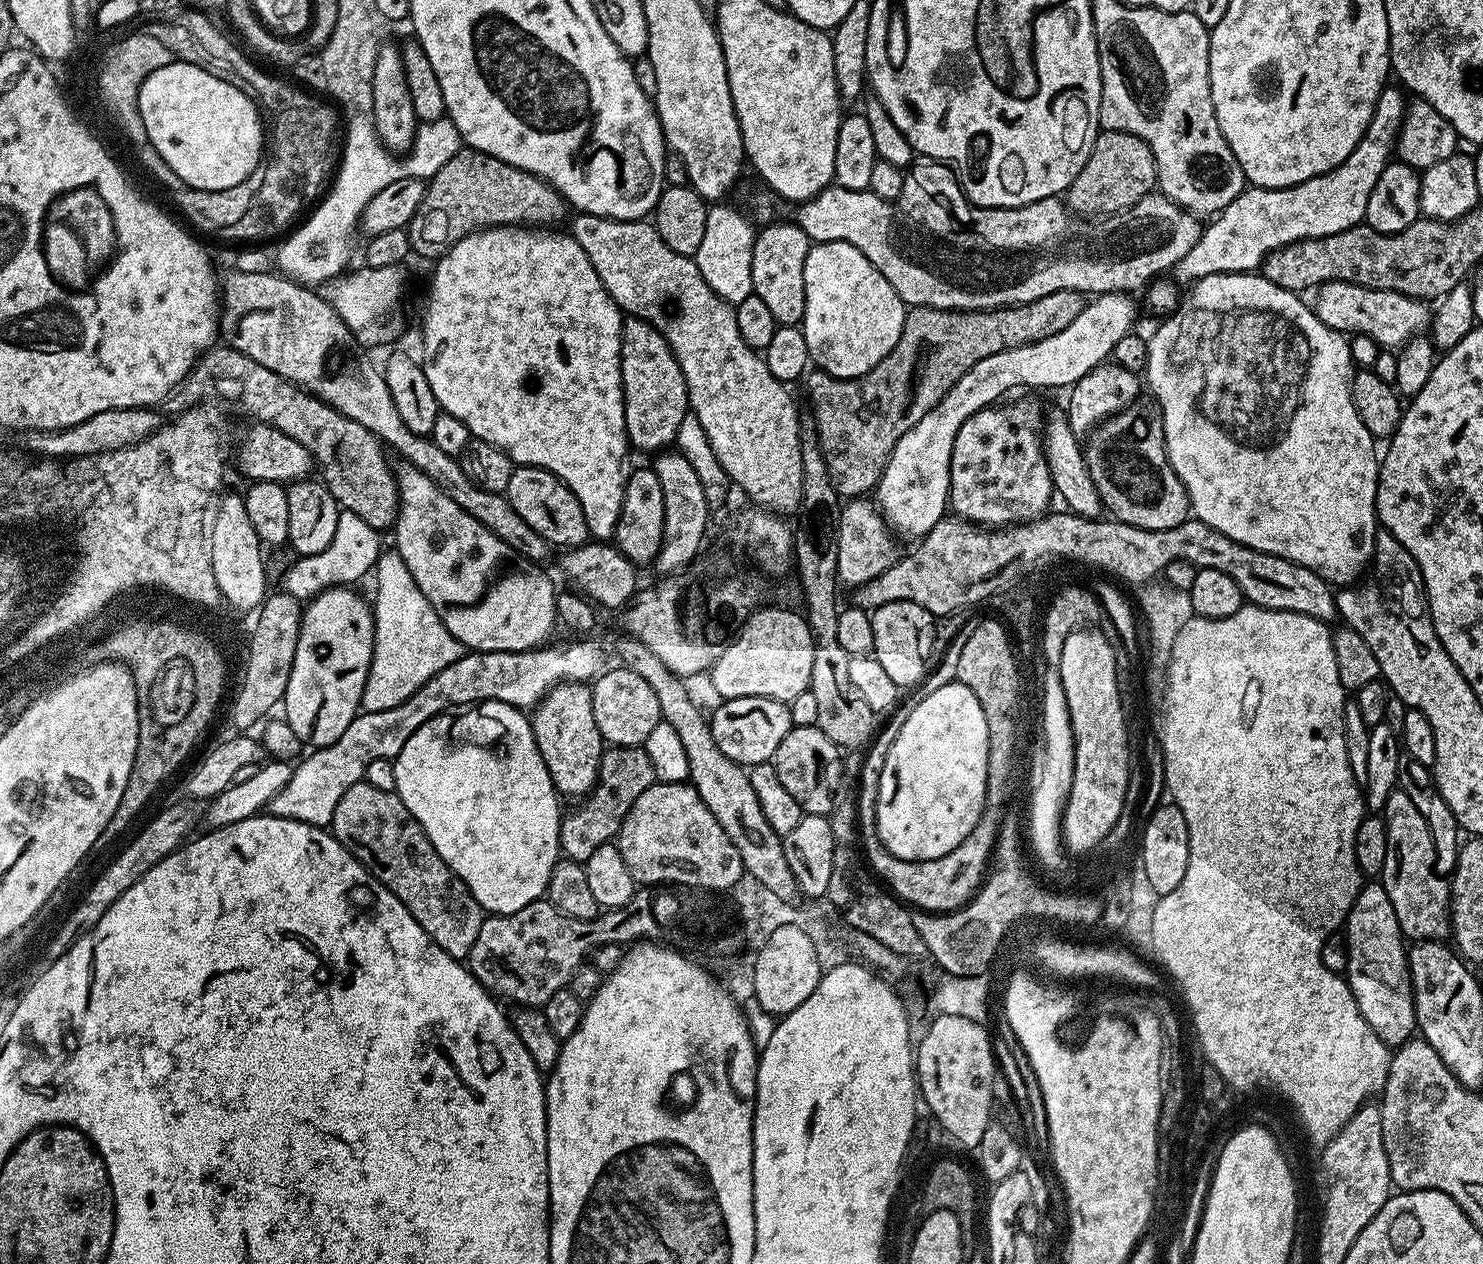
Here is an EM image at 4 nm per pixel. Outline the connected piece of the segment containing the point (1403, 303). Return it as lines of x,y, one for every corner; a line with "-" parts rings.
1328,280
1315,289
1317,318
1336,332
1368,335
1384,350
1399,350
1404,343
1427,333
1434,319
1433,309
1427,300
1415,300
1412,296
1387,292
1384,288
1363,288
1360,284

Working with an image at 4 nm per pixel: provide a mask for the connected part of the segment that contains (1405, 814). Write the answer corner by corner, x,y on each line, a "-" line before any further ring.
1395,790
1386,800
1382,811
1386,822
1386,866
1382,873
1382,883
1386,894
1390,894
1390,903
1394,906
1394,914
1398,914
1398,926
1409,941
1449,939
1452,931
1452,890
1449,881
1436,872
1436,854
1434,838
1431,837
1430,826
1421,811
1414,806
1410,795

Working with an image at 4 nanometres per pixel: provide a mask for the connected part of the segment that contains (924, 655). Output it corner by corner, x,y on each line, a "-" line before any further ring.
890,602
881,608
871,609
874,626
874,655
882,662
886,675
901,690
911,690
930,671
930,648
934,643
937,617
918,602

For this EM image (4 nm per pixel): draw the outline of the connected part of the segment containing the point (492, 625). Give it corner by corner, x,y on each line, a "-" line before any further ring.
407,462
401,463
401,465
401,468
395,469
398,489
398,515
394,525
394,533
396,532
394,548
400,553
402,562
406,562
410,574
414,574
414,582
418,586
418,590
422,590
422,594
426,594
430,606
434,606
434,610
442,618
446,630
450,630
450,634
454,634
454,638
458,643
464,645
465,649
474,652
530,652
534,648
541,647
547,641
544,639
551,634
552,627
557,627
558,624
556,619
558,588
552,585
551,578
533,561
517,556
510,546
506,546
506,542
502,542
493,532
486,530
486,526
482,526
482,522
478,522
473,516
466,514
466,510
462,510
462,506
458,506
458,502
451,500
422,470
418,470

